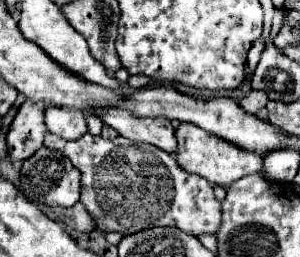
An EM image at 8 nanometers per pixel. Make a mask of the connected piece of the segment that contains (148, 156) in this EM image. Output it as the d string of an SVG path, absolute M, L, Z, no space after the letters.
M53 133L45 135L45 147L61 151L65 157L71 159L71 163L81 171L81 203L93 217L97 229L101 233L123 233L133 235L143 229L151 227L177 227L189 235L215 235L217 227L221 225L221 203L213 195L213 185L199 177L183 171L175 157L165 153L163 149L157 149L155 145L147 143L135 143L125 137L117 137L113 141L95 137L95 135L83 135L77 141L65 141Z

